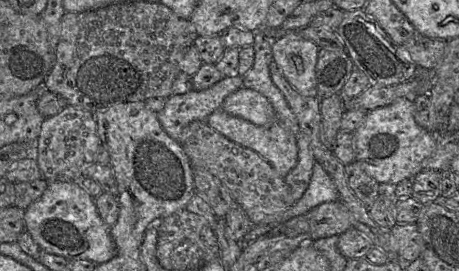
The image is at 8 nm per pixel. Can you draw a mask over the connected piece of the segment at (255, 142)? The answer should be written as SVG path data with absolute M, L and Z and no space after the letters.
M219 108L209 115L207 123L229 140L257 152L265 158L283 178L285 178L297 164L298 146L296 138L279 122L275 122L269 127L258 126L243 118L228 114L222 108Z

